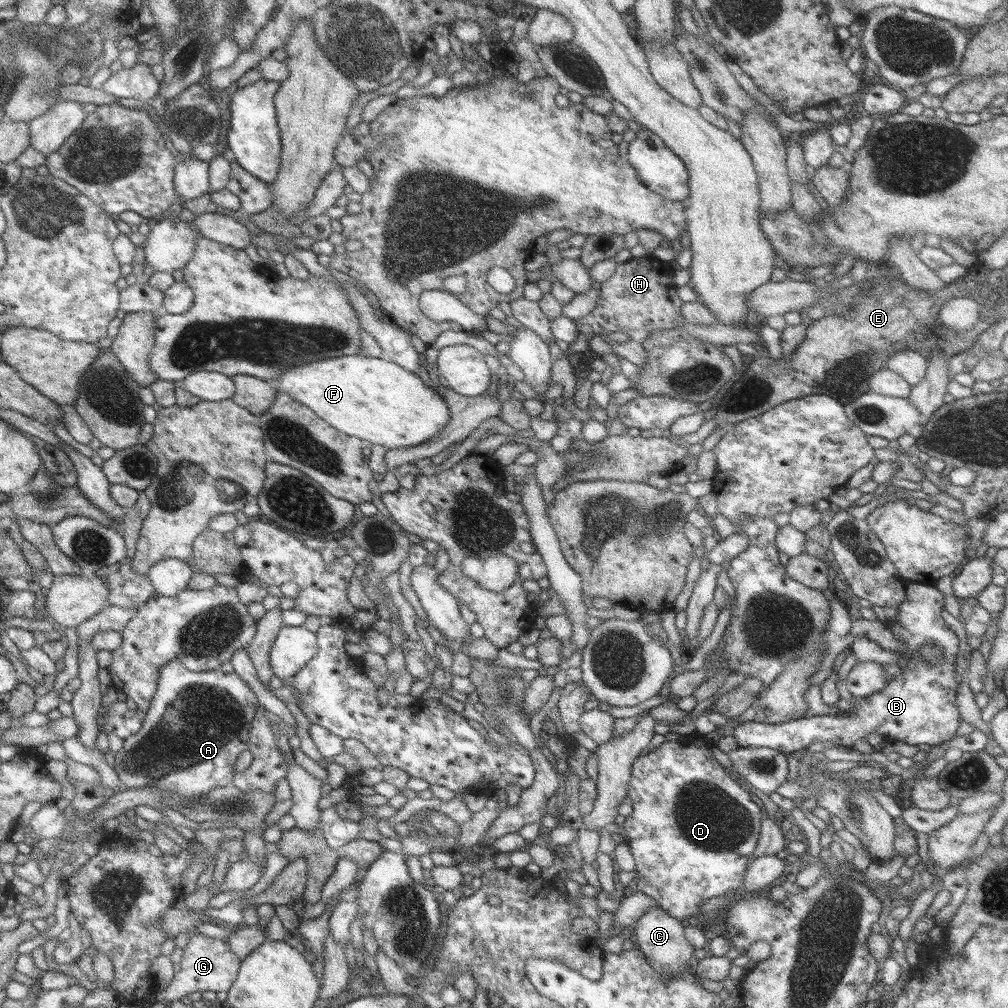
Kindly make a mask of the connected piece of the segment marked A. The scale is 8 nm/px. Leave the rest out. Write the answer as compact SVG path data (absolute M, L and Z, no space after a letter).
M178 659L165 664L159 670L157 689L150 702L150 709L143 718L140 730L124 741L124 746L115 752L117 772L122 787L161 790L163 806L169 808L173 796L178 793L192 800L199 799L215 786L226 786L234 778L234 764L244 750L248 750L250 725L260 707L258 698L246 681L237 674L222 670L194 672L187 669Z

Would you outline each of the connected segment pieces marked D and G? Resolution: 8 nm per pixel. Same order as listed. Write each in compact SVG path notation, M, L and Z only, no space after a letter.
M685 735L684 739L679 741L664 741L657 749L650 751L646 755L640 755L632 764L631 781L628 787L628 798L633 802L633 812L626 817L626 821L622 824L626 831L626 844L632 852L636 864L637 878L632 884L632 889L638 890L647 894L655 900L655 904L662 910L665 910L670 916L677 918L679 921L686 920L691 916L701 918L701 904L705 900L712 897L725 895L726 892L731 892L740 888L747 871L747 866L750 862L749 857L754 852L757 840L761 831L762 814L760 806L752 801L748 788L738 781L737 777L729 770L725 770L718 760L712 756L713 748L710 748L708 742L698 742L693 738Z
M199 934L190 937L190 941L183 948L180 970L175 972L174 978L164 991L158 992L157 1002L180 1000L183 996L192 992L222 992L227 991L230 985L237 979L237 972L240 968L240 960L229 944L221 939L206 937Z

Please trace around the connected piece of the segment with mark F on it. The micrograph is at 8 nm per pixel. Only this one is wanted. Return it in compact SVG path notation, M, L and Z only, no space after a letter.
M364 354L325 358L322 362L308 363L288 369L276 377L273 384L276 391L289 394L300 404L305 404L316 416L330 424L336 430L368 440L387 450L418 446L438 436L450 420L450 411L443 396L427 383L425 375L407 372L400 366L382 360L380 357L368 357Z

